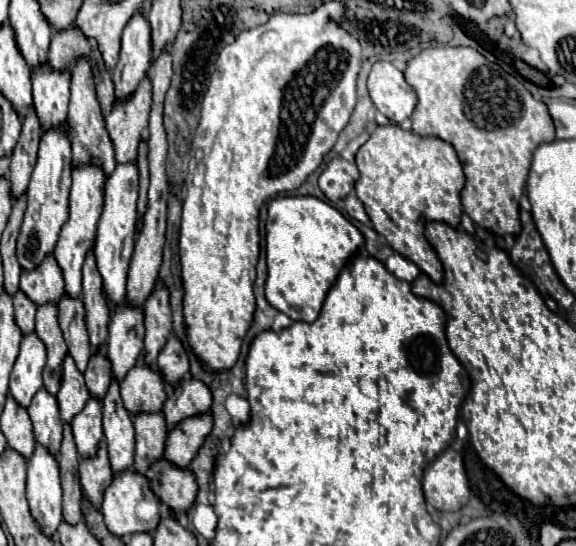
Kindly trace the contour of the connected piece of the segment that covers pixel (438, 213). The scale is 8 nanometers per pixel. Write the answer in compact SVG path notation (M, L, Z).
M387 125L387 127L377 127L369 141L361 145L361 149L355 155L357 167L359 167L359 181L355 185L355 193L365 205L365 211L375 227L377 233L381 233L387 243L401 253L405 259L415 263L433 283L443 283L443 267L441 261L437 259L435 249L427 243L425 239L425 225L427 221L443 221L455 229L461 225L461 215L463 215L463 205L461 205L461 191L465 187L465 173L463 165L457 159L455 149L437 139L437 137L419 137L411 131L403 131L397 125Z

